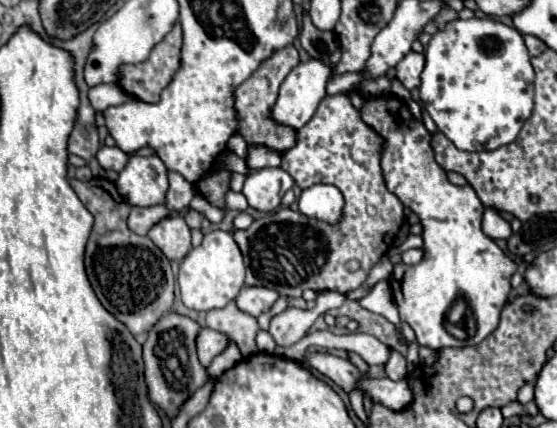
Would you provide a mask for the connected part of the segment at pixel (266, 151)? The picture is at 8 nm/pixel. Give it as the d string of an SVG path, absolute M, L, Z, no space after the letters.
M250 144L248 146L248 156L246 156L246 166L250 170L260 170L260 168L268 168L268 166L280 166L282 156L266 146L260 144Z

